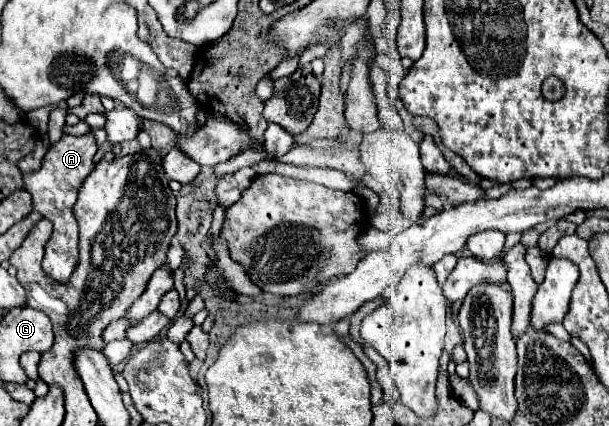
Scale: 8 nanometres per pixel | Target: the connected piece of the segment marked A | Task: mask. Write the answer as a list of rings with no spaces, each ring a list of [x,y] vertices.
[[[88,131],[86,135],[80,135],[80,137],[62,135],[60,141],[54,143],[48,149],[48,153],[44,155],[40,171],[24,175],[26,191],[32,195],[32,201],[34,201],[34,211],[42,213],[42,217],[46,217],[54,223],[54,233],[46,245],[46,255],[44,255],[42,267],[52,279],[56,279],[60,283],[68,281],[68,277],[72,275],[72,271],[76,267],[78,225],[76,225],[76,217],[72,213],[72,205],[76,203],[82,181],[94,169],[94,155],[96,155],[96,139],[94,139],[92,131]]]

